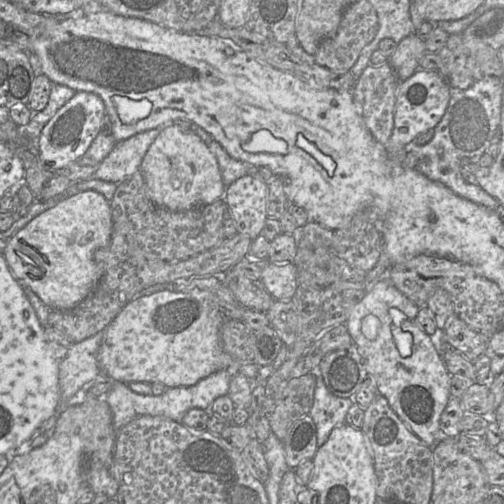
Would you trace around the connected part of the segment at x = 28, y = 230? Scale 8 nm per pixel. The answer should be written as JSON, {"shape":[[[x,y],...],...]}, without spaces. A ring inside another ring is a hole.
{"shape":[[[94,190],[80,191],[76,194],[65,196],[55,206],[41,212],[28,224],[19,230],[14,236],[7,239],[7,244],[3,256],[17,280],[23,280],[25,284],[39,297],[39,299],[52,310],[70,310],[84,301],[96,288],[101,279],[101,267],[95,260],[95,252],[108,247],[112,238],[112,213],[110,202],[99,192]]]}

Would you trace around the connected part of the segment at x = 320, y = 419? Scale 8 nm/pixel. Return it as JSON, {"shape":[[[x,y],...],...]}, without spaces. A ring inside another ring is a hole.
{"shape":[[[319,368],[311,372],[316,378],[314,400],[309,415],[316,425],[317,444],[322,446],[329,438],[334,428],[346,423],[349,408],[353,398],[341,398],[332,394],[326,387]]]}

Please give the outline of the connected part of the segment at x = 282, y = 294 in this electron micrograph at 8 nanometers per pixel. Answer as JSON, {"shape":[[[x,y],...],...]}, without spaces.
{"shape":[[[268,262],[260,280],[276,300],[291,300],[298,288],[297,269],[293,263]]]}

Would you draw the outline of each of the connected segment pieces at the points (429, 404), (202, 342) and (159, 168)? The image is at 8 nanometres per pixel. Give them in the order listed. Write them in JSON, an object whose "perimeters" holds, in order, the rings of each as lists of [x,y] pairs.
{"perimeters":[[[[381,278],[376,281],[364,298],[353,307],[345,326],[363,359],[368,377],[375,381],[377,393],[386,398],[392,410],[420,441],[431,447],[438,439],[440,417],[451,397],[451,375],[433,344],[433,337],[426,334],[416,322],[419,309],[399,292],[389,280]]],[[[165,289],[135,297],[104,330],[99,350],[101,371],[111,381],[161,382],[167,387],[192,386],[218,370],[256,379],[263,366],[238,361],[224,352],[220,328],[225,319],[215,305],[199,293]]],[[[174,124],[161,128],[142,160],[140,171],[150,200],[173,212],[187,211],[223,198],[224,182],[215,155],[199,136]]]]}

